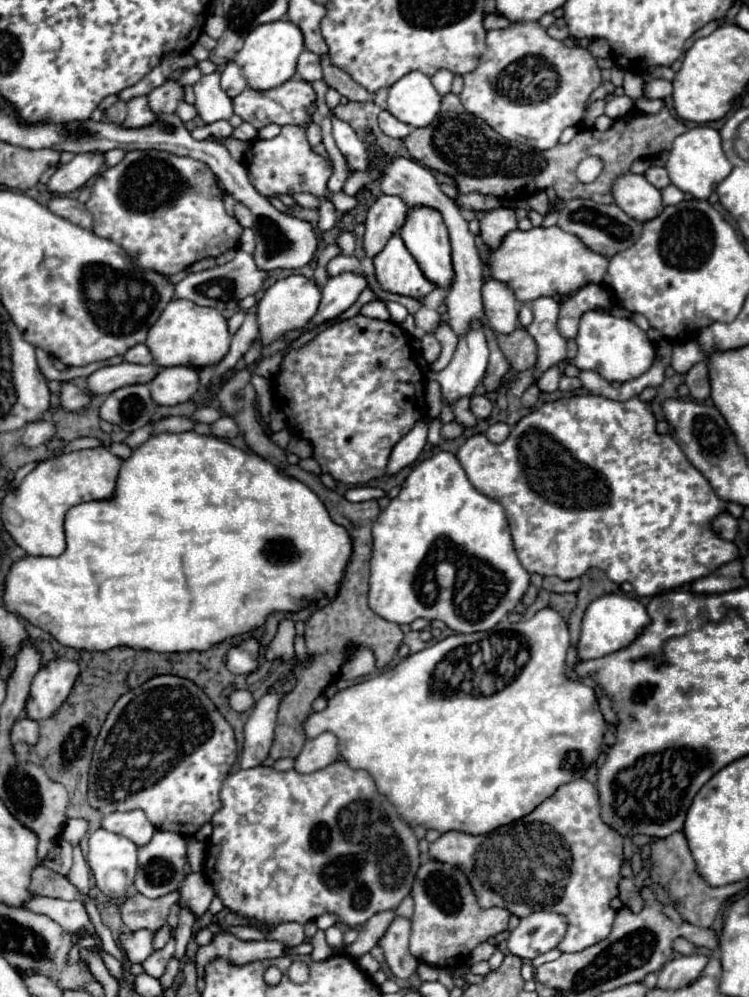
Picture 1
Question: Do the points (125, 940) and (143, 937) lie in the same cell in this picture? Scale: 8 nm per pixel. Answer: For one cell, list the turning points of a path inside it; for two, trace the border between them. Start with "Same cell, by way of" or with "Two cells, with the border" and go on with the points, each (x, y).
Same cell, by way of (126, 941)

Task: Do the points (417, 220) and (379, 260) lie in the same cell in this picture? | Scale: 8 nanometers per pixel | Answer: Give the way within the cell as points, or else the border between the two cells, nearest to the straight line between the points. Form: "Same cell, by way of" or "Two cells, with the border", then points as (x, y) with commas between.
Two cells, with the border (399, 234), (402, 241), (404, 241), (404, 245), (406, 245), (412, 257), (418, 263), (418, 267), (424, 273), (424, 277), (435, 285), (436, 290)

